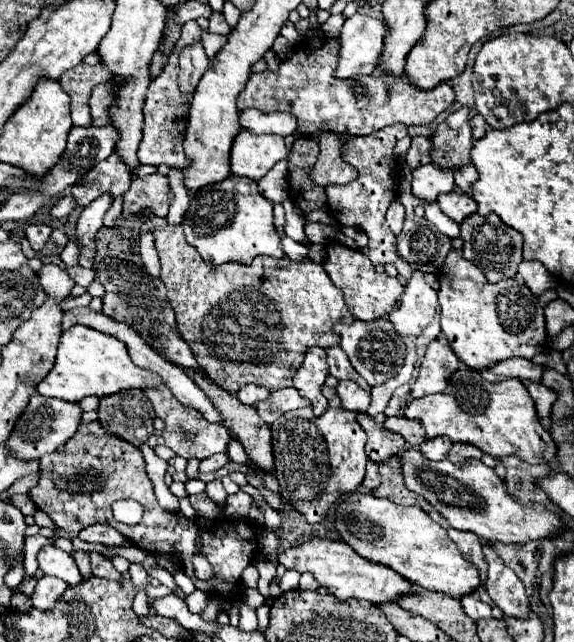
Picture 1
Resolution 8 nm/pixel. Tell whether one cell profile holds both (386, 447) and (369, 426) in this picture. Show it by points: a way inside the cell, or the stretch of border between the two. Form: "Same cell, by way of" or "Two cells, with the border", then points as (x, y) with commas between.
Same cell, by way of (382, 435)

